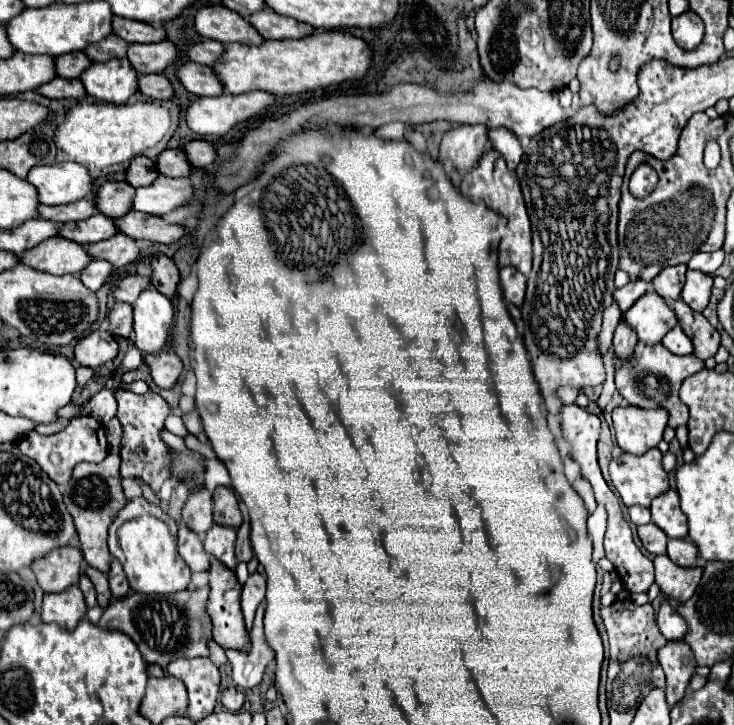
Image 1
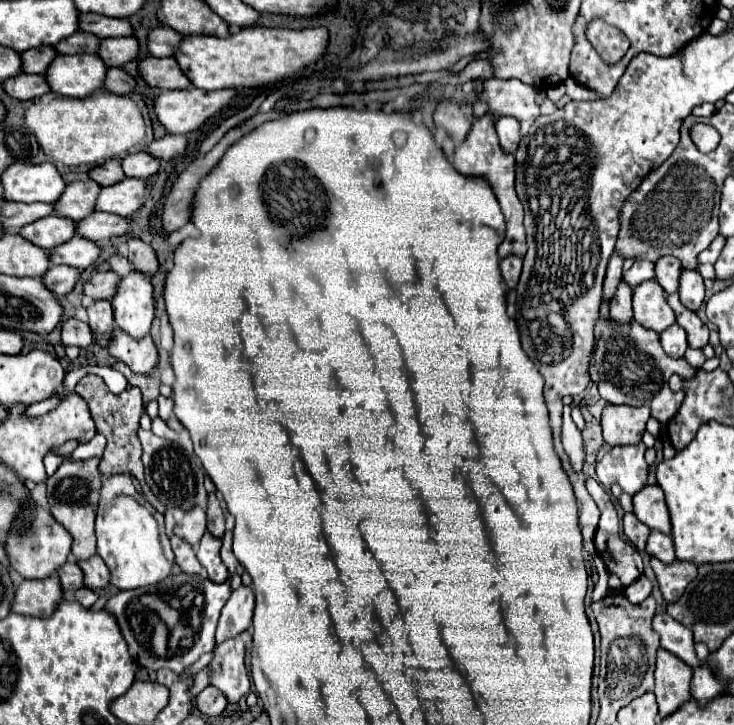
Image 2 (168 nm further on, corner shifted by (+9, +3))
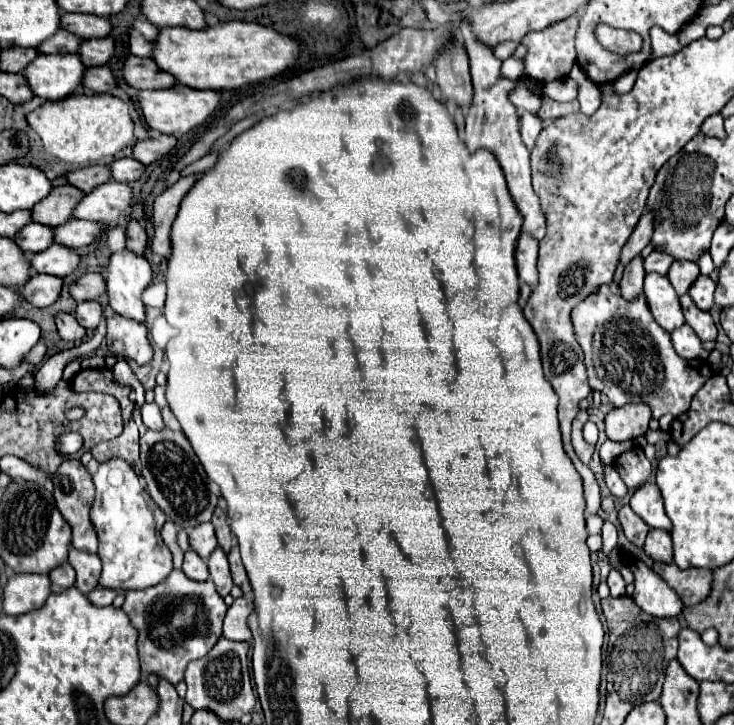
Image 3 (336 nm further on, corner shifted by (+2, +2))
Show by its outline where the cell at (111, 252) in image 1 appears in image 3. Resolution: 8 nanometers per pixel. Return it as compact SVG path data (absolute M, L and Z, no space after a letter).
M52 245L46 251L40 251L36 255L32 255L30 263L32 269L36 273L48 273L48 275L56 275L56 277L66 277L72 271L78 269L82 257L76 249L70 247L62 247L62 245Z

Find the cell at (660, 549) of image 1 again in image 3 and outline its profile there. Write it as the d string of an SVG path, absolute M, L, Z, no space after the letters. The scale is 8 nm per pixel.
M628 505L618 509L618 519L624 527L624 533L626 533L628 541L634 543L636 547L644 547L644 541L646 541L646 535L650 531L650 527Z

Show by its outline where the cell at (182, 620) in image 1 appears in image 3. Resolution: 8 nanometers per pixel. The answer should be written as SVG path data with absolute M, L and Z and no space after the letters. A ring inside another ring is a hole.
M172 571L166 581L142 589L128 591L122 605L138 631L138 653L144 673L154 673L168 679L172 685L184 679L186 665L202 659L214 643L222 637L222 621L228 611L222 595L218 595L214 581L192 581L182 571ZM190 603L190 605L188 605Z

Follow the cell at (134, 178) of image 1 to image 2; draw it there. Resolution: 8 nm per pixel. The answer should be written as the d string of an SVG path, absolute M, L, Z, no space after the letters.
M109 160L109 162L105 162L103 166L93 168L93 170L89 172L89 178L95 180L99 186L111 186L111 184L123 180L125 174L123 174L123 170L121 170L121 166L119 166L119 160Z

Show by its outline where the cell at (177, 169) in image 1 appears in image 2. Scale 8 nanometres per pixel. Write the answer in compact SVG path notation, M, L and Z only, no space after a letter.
M137 152L123 158L121 166L129 178L149 178L159 170L159 160L151 158L147 152Z

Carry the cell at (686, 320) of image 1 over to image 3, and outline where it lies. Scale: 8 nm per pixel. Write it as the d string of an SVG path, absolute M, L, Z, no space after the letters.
M682 295L680 303L682 303L682 309L684 309L686 323L694 329L694 333L702 341L716 341L716 325L712 321L710 313L698 309L696 303L690 299L690 295Z

